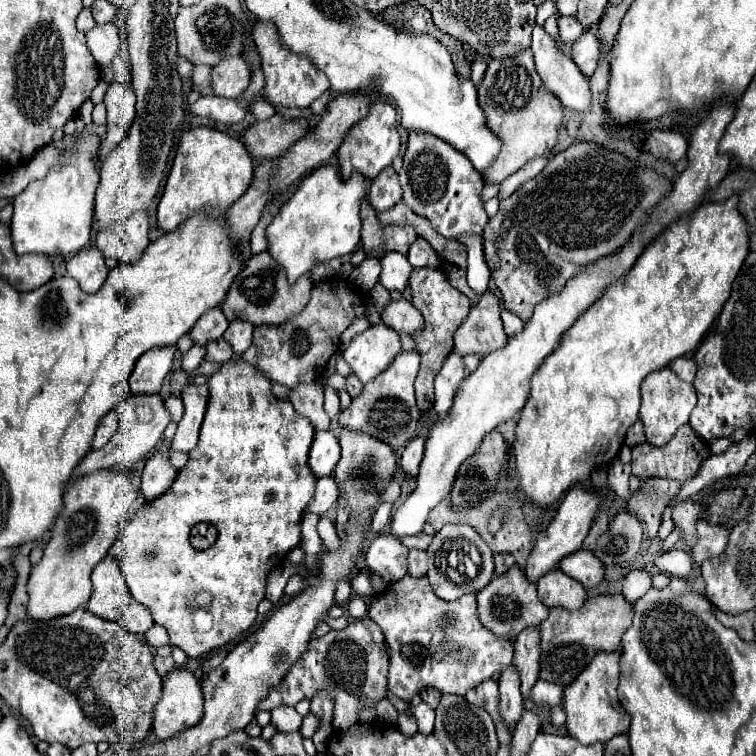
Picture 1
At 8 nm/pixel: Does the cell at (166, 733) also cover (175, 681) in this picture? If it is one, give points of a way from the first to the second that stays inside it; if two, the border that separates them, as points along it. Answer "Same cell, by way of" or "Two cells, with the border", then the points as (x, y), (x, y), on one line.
Same cell, by way of (175, 726)

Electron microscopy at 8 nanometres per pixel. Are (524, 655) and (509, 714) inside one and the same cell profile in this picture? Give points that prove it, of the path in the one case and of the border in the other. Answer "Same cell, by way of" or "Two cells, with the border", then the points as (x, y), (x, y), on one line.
Two cells, with the border (512, 666), (516, 669), (516, 674), (518, 674), (520, 679), (520, 690), (524, 701), (524, 710)

